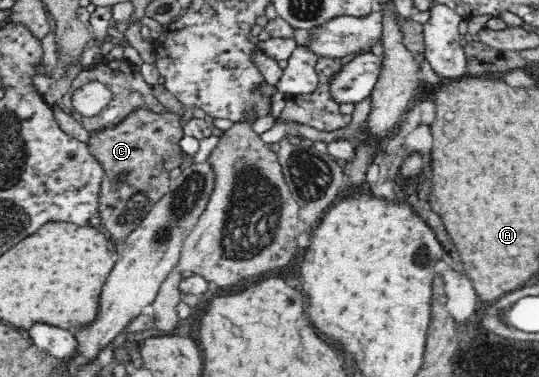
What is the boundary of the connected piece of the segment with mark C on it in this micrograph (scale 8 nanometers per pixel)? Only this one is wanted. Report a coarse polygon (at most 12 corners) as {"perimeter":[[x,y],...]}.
{"perimeter":[[136,108],[88,131],[113,241],[140,226],[182,164],[182,114]]}

